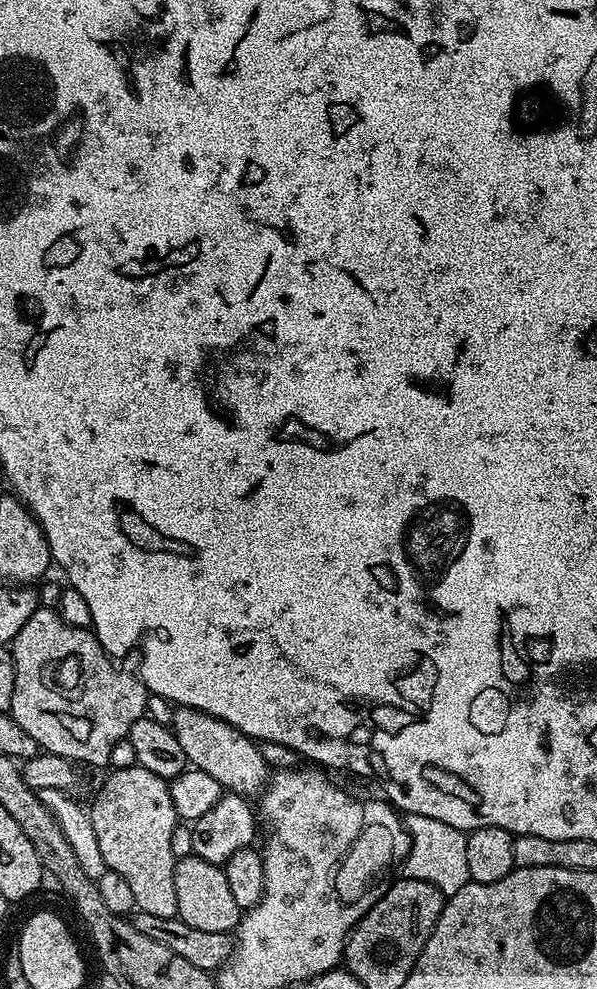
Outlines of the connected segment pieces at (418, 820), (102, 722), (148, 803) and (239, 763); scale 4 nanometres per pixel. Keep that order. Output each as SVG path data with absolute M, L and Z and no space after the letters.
M407 814L403 817L404 828L408 831L408 856L404 859L402 872L407 879L430 882L445 897L450 897L462 886L469 884L468 867L466 866L465 833L454 826L446 826L446 822L438 822L438 818L426 818L422 814Z
M37 607L36 612L30 614L26 626L22 626L12 639L10 647L16 673L10 714L18 726L34 738L37 749L53 752L81 765L93 764L96 768L107 769L110 750L114 750L114 745L127 737L130 726L134 726L134 722L141 720L149 711L150 693L143 680L116 669L117 661L101 646L95 632L87 627L75 628L67 624L58 613L56 608Z
M142 767L109 771L91 808L94 831L107 871L122 874L130 882L139 911L158 918L176 916L174 866L178 852L172 849L178 817L170 798L169 781Z
M177 707L170 719L172 733L178 738L191 767L210 774L220 783L221 789L236 792L239 796L256 798L267 788L270 779L270 760L260 753L261 745L251 736L242 734L234 726L206 714L202 710Z

